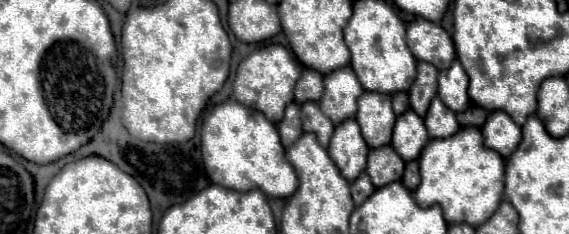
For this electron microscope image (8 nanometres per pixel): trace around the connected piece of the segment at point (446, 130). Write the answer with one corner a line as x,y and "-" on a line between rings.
436,96
436,100
432,100
428,114
424,118
424,124
428,128
430,138
452,136
460,128
458,122
456,122
456,114
450,108
446,108
438,96

